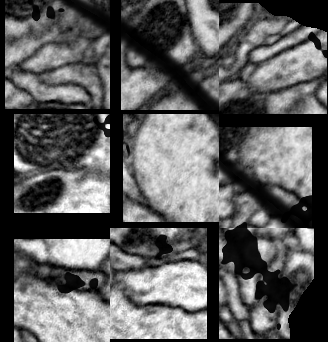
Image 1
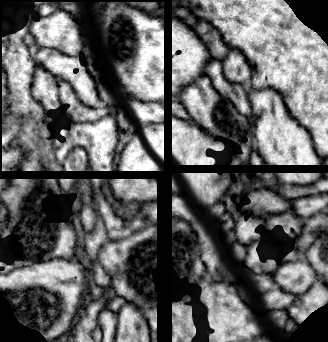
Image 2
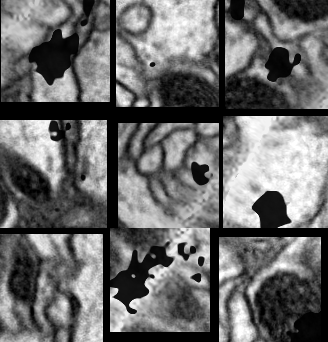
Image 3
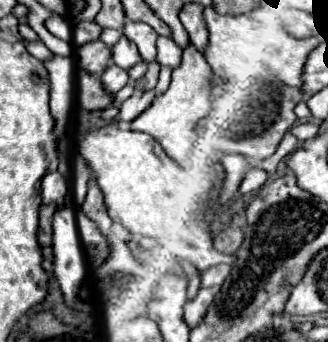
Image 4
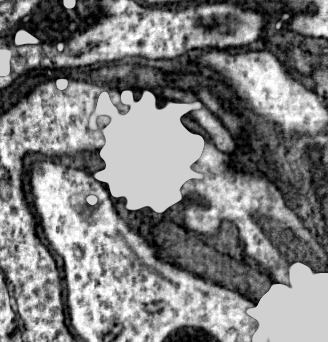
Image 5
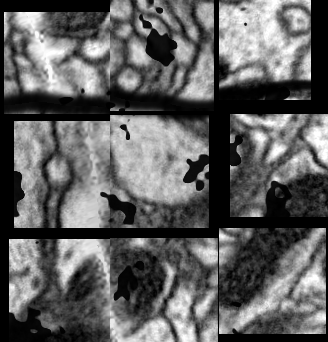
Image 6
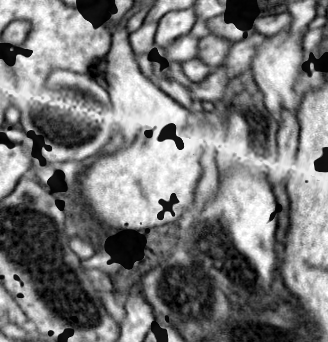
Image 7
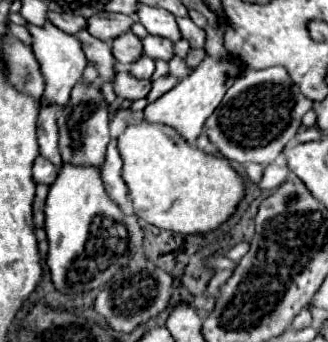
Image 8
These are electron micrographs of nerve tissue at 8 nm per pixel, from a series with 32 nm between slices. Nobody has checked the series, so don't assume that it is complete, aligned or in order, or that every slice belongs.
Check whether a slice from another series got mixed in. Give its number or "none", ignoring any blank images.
5

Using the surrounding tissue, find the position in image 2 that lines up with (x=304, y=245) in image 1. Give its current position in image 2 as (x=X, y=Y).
(x=303, y=265)

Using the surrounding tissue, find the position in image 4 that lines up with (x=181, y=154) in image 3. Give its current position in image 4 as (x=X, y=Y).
(x=139, y=47)

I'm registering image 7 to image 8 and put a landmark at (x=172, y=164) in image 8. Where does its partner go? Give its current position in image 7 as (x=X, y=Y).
(x=148, y=162)

